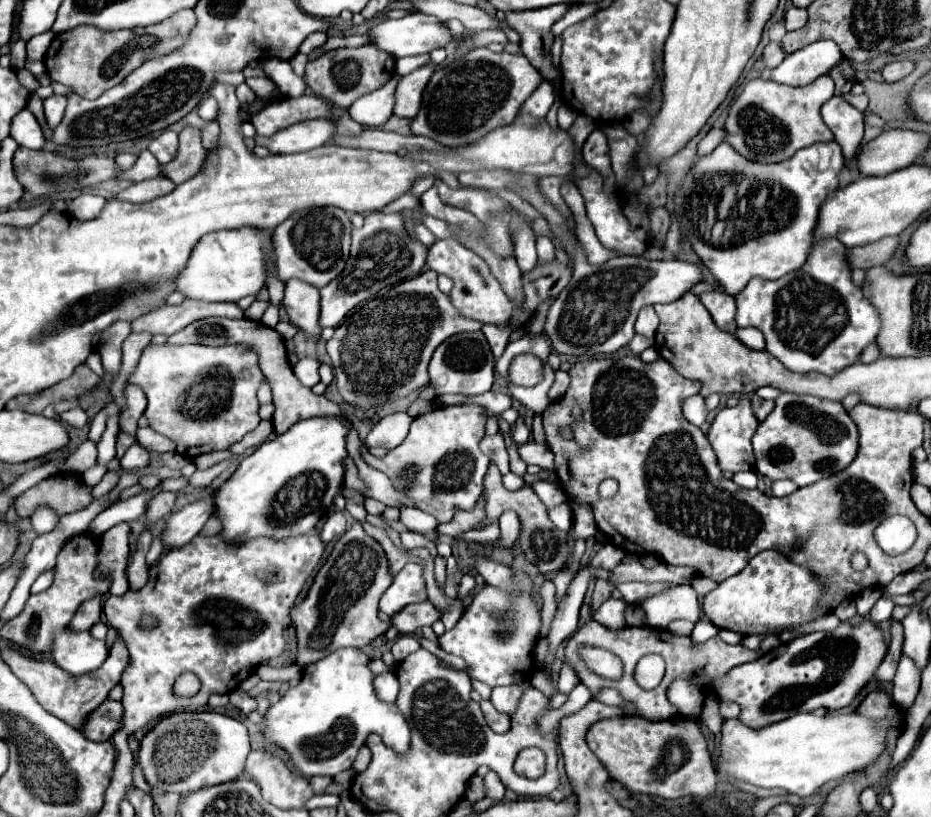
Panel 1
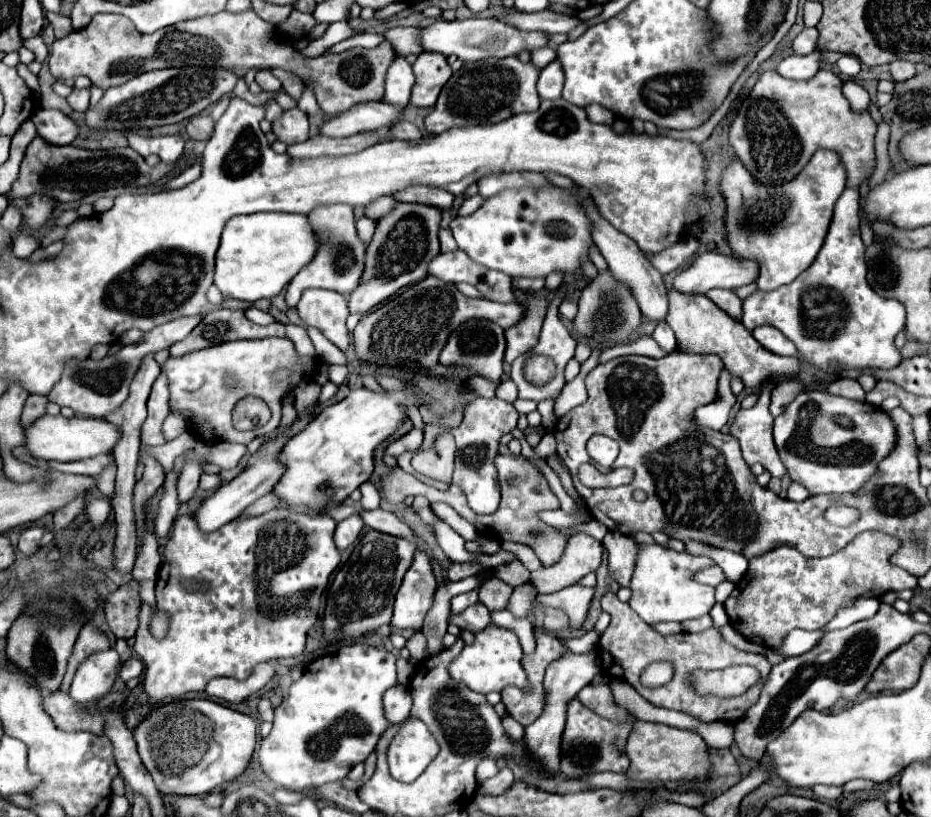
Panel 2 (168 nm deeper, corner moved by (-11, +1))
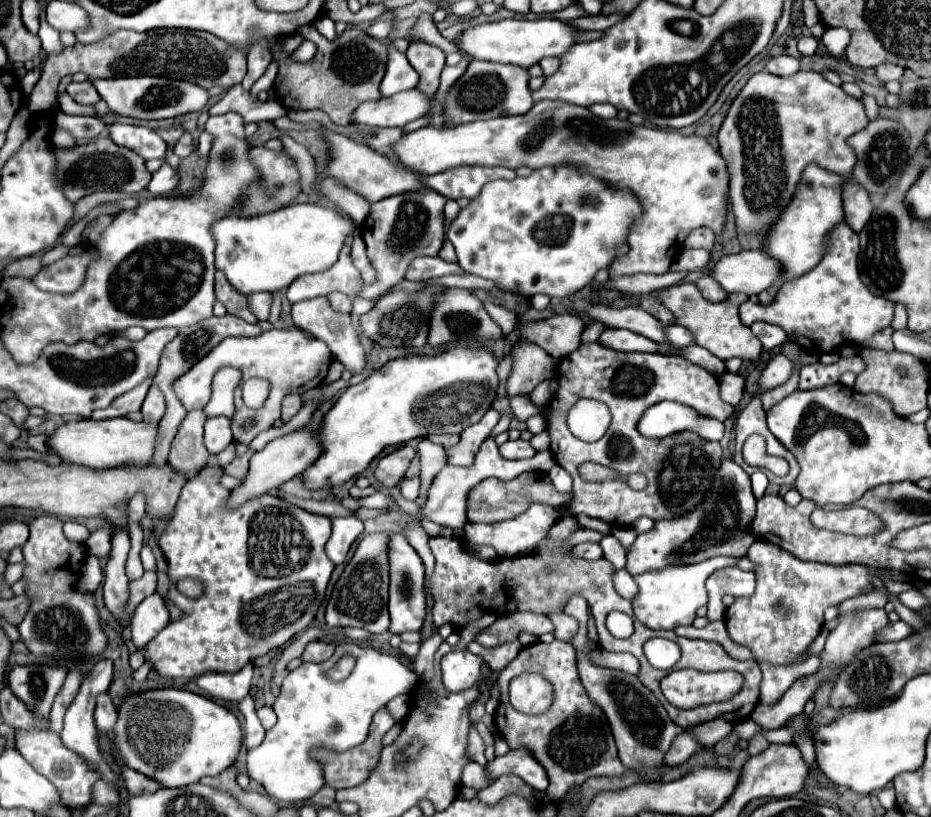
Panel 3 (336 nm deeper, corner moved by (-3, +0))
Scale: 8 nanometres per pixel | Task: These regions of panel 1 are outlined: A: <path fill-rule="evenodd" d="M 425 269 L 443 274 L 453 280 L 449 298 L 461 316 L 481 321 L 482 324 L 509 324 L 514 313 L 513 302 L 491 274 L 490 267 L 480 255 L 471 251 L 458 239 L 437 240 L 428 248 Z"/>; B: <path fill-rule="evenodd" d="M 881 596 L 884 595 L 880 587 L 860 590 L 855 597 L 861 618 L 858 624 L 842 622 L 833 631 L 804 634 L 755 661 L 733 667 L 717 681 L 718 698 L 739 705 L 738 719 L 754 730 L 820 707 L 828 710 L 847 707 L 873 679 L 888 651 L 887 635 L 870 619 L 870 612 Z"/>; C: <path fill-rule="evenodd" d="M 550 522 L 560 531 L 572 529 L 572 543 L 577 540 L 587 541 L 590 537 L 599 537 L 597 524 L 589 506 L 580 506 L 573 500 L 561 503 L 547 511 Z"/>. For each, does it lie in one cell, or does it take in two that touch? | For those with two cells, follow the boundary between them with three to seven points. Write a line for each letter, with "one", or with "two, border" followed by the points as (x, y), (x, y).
A: one
B: one
C: two, border (568, 501), (573, 514), (572, 528)

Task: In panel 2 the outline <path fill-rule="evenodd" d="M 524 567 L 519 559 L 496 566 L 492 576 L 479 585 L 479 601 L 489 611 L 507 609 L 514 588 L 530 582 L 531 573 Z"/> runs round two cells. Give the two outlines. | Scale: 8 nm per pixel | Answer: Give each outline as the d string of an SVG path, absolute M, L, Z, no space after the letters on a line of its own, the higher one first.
M516 559L496 566L492 571L492 575L516 588L516 586L518 587L521 584L530 582L531 573L524 567L522 562L519 559Z
M492 575L479 585L479 601L488 607L489 611L507 609L508 601L514 587Z

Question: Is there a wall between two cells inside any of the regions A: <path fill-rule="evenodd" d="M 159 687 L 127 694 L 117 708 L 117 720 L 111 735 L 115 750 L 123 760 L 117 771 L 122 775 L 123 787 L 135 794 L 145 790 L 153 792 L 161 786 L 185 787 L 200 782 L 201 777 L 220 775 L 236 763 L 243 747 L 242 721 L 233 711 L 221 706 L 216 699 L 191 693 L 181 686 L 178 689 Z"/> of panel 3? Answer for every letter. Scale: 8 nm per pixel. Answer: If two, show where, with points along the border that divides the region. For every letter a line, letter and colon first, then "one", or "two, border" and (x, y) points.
A: two, border (123, 765), (154, 778), (161, 785)

